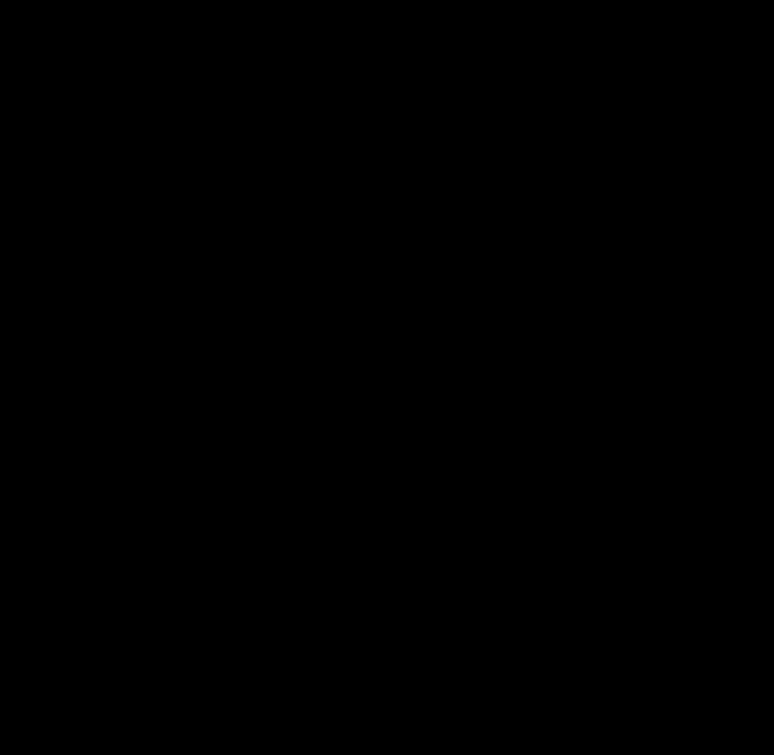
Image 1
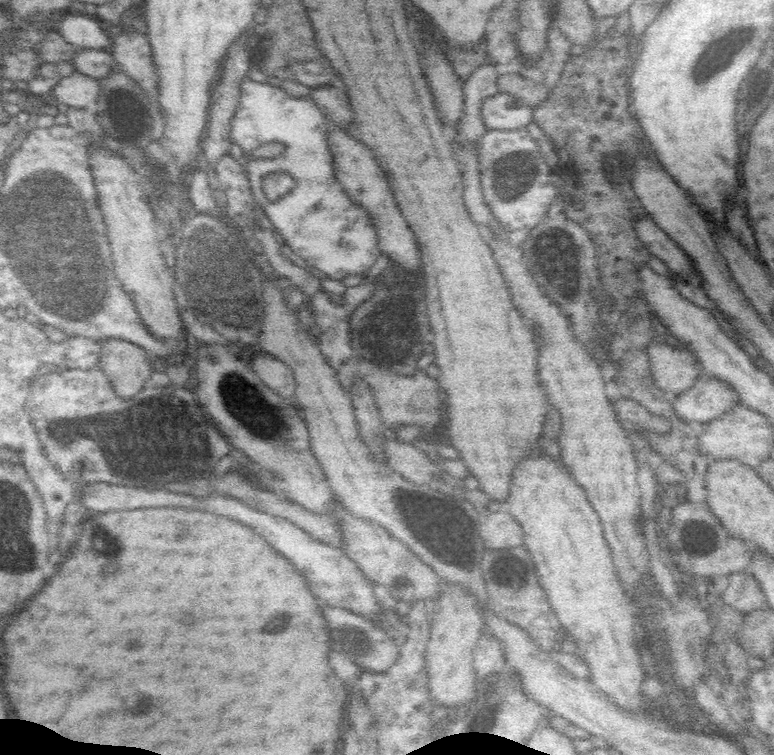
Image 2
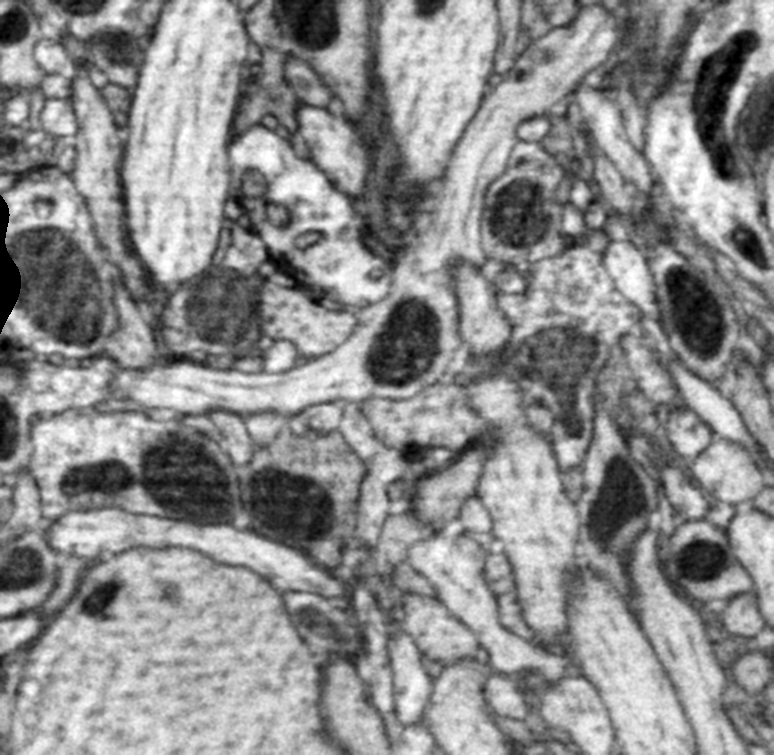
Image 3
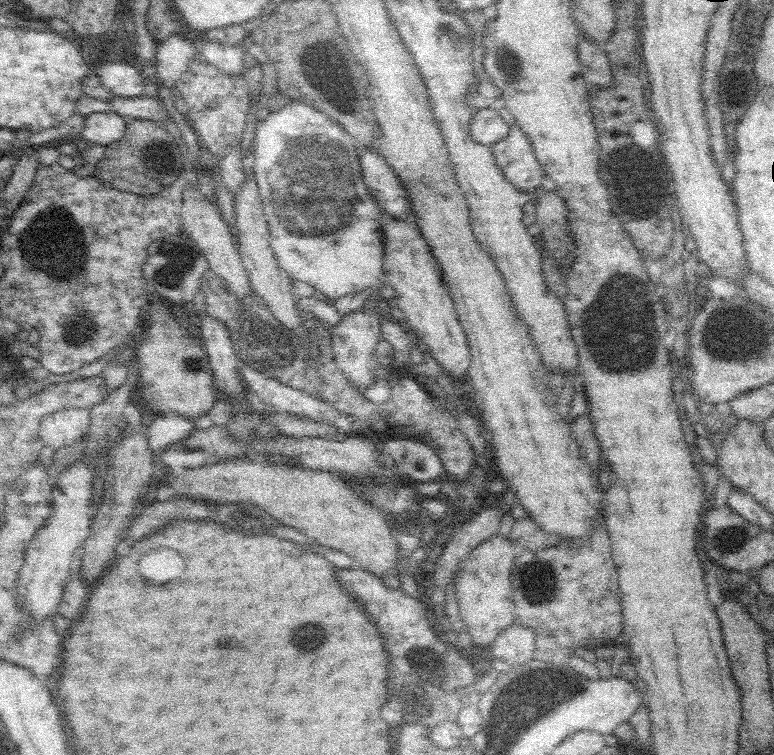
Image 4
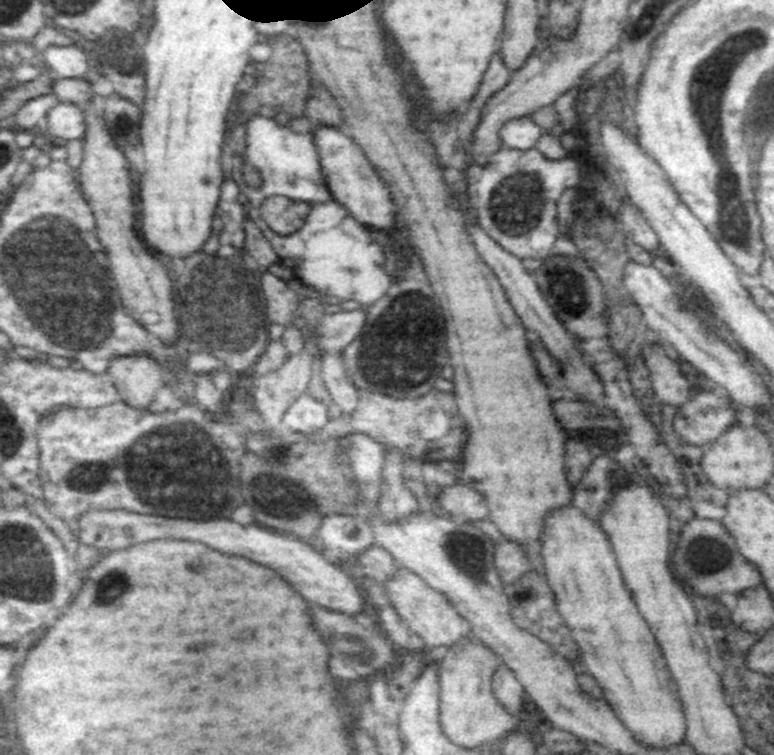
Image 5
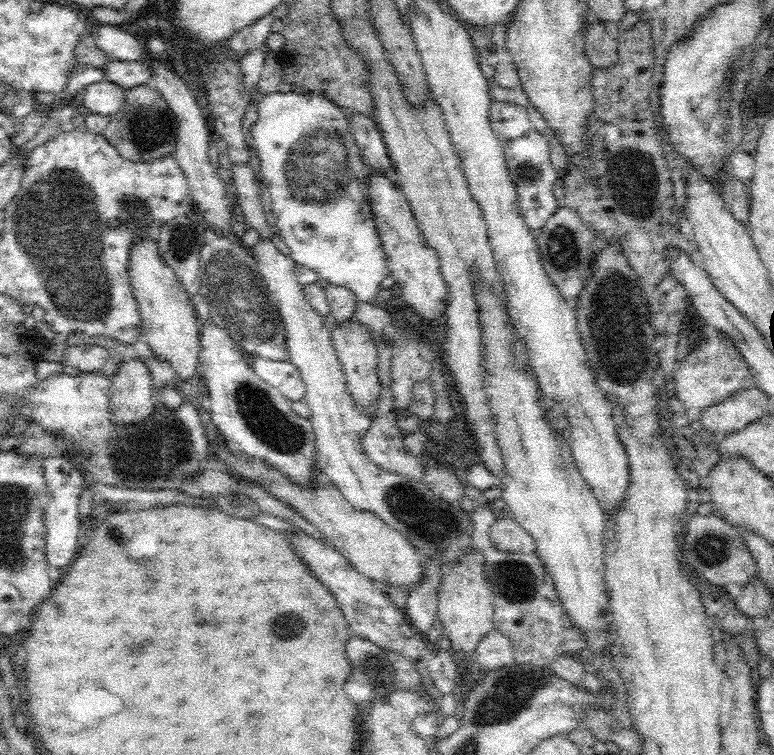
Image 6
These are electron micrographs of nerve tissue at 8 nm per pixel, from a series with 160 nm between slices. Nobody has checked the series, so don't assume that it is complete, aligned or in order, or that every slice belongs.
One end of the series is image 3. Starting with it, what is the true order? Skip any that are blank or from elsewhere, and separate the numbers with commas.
3, 5, 2, 6, 4

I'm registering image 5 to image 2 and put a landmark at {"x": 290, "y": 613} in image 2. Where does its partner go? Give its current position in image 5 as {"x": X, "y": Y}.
{"x": 310, "y": 639}

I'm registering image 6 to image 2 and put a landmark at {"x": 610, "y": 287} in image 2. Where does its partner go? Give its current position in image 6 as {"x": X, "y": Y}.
{"x": 620, "y": 301}

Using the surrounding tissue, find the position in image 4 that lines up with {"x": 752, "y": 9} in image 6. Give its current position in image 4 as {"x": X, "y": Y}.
{"x": 734, "y": 3}

